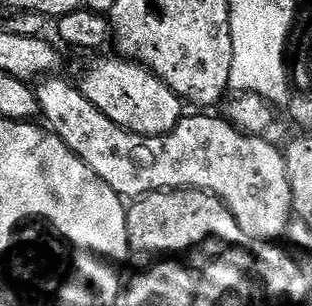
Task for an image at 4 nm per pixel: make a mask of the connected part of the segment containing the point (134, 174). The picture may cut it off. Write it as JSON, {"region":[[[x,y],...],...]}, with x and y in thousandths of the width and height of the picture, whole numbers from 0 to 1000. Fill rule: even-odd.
{"region":[[[144,252],[115,275],[119,327],[131,333],[128,373],[141,399],[263,520],[276,539],[324,582],[327,598],[391,644],[481,637],[487,624],[638,611],[705,641],[766,722],[776,771],[798,768],[821,788],[888,788],[926,745],[926,719],[942,712],[933,592],[920,578],[913,500],[897,477],[859,467],[846,438],[798,438],[737,399],[731,386],[692,389],[683,369],[631,369],[583,386],[561,422],[529,441],[449,441],[420,435],[369,395],[346,389],[263,304],[256,281],[218,271],[186,252]]]}

